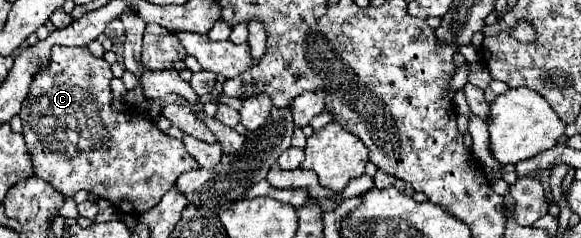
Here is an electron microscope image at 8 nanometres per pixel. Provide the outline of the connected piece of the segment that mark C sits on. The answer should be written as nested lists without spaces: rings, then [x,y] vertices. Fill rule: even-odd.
[[[55,46],[51,50],[51,64],[35,76],[29,96],[23,102],[19,114],[23,120],[23,136],[33,158],[35,176],[47,180],[63,196],[73,196],[79,190],[87,190],[99,198],[105,198],[123,214],[141,216],[159,204],[163,194],[173,188],[175,180],[183,172],[201,166],[183,148],[181,140],[167,136],[151,118],[133,108],[125,112],[113,110],[113,94],[109,88],[111,78],[111,66],[103,58],[95,58],[87,46]]]

